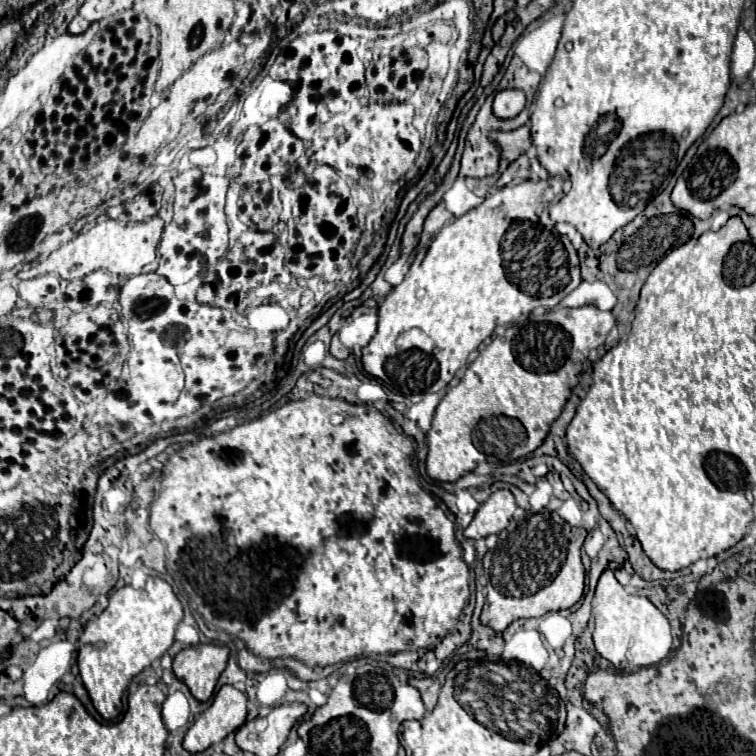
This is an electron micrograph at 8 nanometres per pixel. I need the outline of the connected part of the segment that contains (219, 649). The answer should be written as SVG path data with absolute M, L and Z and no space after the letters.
M198 644L178 652L174 658L176 676L190 688L192 696L206 702L228 662L228 646L222 644Z

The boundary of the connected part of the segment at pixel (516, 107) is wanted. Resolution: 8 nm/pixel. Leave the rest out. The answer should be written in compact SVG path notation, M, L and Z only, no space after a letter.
M506 89L498 92L494 96L494 104L492 104L492 112L496 118L500 120L508 120L514 118L516 114L520 114L526 106L526 96L522 90Z

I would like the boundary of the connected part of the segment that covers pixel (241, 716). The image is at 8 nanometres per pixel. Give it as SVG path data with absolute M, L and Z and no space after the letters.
M222 686L214 696L214 702L200 718L188 728L184 736L184 748L192 754L204 752L216 742L222 742L230 732L238 730L246 722L248 698L234 686Z

